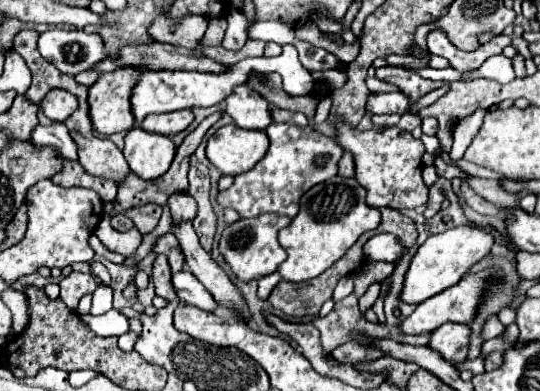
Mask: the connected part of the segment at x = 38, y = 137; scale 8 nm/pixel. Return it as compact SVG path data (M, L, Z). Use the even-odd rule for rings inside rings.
M62 123L36 125L30 141L32 141L34 145L38 145L38 147L44 147L44 145L56 147L62 157L66 157L66 159L70 159L70 161L78 161L76 143L72 141L66 125L62 125Z

